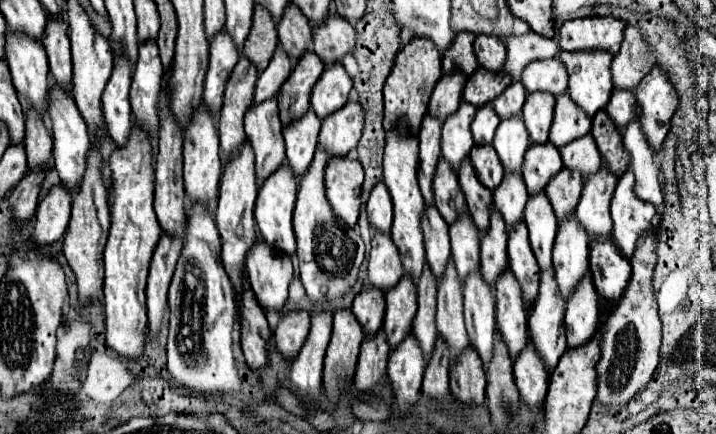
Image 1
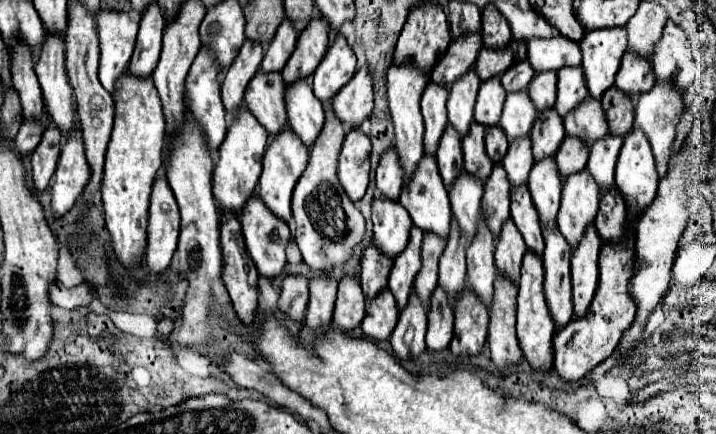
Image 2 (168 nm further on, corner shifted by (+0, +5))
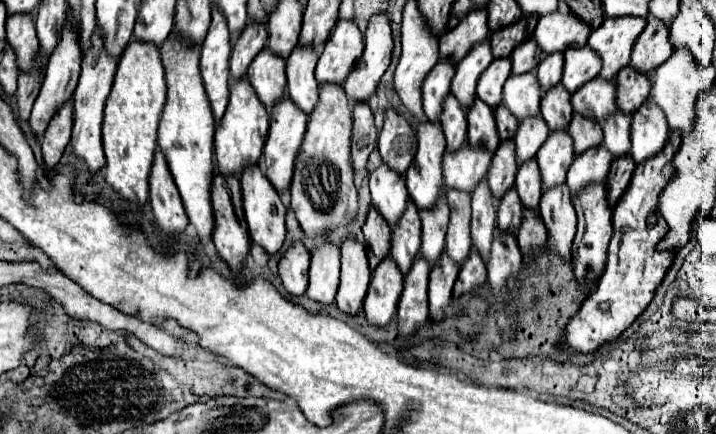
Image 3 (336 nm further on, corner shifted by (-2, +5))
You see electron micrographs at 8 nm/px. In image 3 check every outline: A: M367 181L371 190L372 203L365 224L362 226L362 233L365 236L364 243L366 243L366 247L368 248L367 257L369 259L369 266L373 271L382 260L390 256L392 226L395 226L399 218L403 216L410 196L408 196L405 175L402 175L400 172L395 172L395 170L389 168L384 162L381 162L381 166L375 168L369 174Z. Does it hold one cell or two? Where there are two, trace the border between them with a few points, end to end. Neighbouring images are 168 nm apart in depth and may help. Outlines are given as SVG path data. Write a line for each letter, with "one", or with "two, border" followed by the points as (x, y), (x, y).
A: two, border (372, 203), (375, 209), (391, 226)

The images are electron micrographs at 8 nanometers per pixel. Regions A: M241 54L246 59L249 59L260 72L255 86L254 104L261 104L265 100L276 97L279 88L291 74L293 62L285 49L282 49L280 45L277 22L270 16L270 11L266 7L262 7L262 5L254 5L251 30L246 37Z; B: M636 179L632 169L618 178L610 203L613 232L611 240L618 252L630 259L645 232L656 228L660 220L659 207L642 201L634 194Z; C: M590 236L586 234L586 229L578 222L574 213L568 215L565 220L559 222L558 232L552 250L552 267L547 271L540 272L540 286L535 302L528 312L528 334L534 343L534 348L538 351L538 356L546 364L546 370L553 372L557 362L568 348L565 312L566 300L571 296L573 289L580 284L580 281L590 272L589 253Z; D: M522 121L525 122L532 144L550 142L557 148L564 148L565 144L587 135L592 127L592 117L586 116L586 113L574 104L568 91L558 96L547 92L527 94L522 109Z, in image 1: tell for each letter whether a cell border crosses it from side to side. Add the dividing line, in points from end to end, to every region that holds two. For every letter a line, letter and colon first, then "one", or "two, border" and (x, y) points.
A: two, border (279, 43), (273, 51), (268, 65), (260, 72)
B: one
C: two, border (552, 265), (557, 288), (565, 300)
D: two, border (556, 96), (553, 105), (553, 116), (548, 130), (548, 141)

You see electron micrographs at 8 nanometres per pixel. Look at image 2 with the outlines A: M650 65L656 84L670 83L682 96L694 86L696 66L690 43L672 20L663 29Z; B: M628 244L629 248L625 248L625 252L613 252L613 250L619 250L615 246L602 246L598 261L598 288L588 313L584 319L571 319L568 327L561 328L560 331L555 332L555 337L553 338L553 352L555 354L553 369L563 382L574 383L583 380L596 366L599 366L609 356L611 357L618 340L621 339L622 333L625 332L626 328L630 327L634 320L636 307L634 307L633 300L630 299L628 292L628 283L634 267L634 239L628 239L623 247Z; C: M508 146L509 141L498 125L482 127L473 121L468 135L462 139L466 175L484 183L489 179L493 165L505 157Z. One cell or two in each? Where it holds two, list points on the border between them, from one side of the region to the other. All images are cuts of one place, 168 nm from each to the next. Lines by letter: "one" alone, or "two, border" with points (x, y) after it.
A: one
B: one
C: two, border (486, 127), (483, 139), (484, 149), (492, 165)

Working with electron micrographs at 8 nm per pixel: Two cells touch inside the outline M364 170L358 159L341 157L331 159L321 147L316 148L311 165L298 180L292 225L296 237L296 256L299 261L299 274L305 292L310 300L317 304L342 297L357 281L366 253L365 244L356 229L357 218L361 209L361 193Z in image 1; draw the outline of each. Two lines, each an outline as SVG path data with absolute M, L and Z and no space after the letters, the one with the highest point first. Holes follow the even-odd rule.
M316 148L311 165L298 180L292 225L296 237L296 256L305 292L317 304L342 297L357 281L366 253L365 244L356 227L349 228L333 214L326 196L325 171L330 156Z
M330 159L325 171L326 196L337 218L356 227L361 209L364 170L358 159Z

